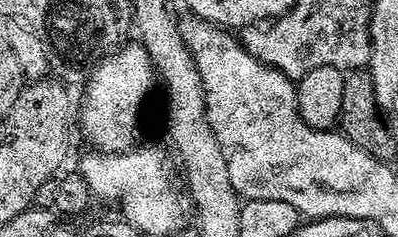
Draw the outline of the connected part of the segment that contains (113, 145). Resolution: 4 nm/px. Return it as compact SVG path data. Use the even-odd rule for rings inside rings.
M142 45L127 46L120 46L94 68L82 88L83 108L78 108L77 125L79 121L84 137L99 153L122 153L136 146L143 102L157 87L156 69L149 53Z

